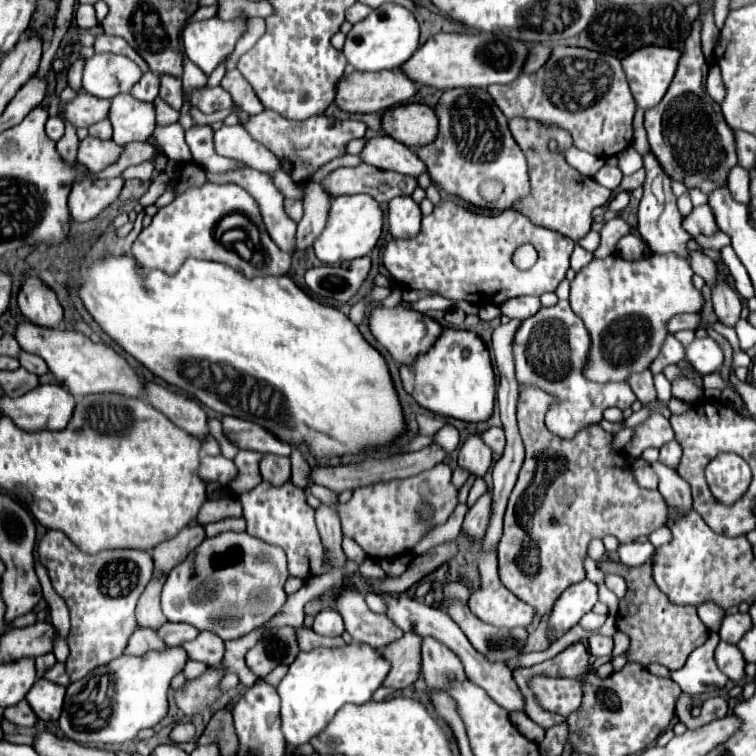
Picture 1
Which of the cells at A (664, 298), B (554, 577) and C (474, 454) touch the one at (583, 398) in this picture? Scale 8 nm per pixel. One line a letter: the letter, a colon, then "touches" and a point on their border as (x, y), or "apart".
A: touches (590, 348)
B: touches (546, 411)
C: apart

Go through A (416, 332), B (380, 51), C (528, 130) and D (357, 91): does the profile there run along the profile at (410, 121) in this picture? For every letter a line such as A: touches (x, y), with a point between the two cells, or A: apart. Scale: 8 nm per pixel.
A: apart
B: apart
C: apart
D: touches (399, 105)

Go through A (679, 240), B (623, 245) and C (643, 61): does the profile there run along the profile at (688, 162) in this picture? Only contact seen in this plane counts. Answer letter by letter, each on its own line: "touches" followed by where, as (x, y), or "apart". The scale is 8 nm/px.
A: touches (660, 166)
B: apart
C: touches (669, 84)

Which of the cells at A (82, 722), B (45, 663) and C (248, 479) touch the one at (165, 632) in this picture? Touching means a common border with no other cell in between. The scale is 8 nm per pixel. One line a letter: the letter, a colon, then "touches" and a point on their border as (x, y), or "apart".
A: touches (172, 646)
B: apart
C: apart

